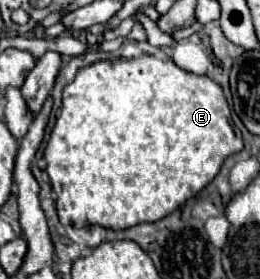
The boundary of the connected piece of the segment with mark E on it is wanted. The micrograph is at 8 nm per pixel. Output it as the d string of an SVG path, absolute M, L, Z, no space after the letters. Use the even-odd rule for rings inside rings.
M125 40L121 47L121 57L117 61L99 61L93 63L89 67L79 69L77 77L73 83L69 83L63 89L63 105L61 105L61 113L55 121L55 127L51 131L51 137L47 141L45 147L45 159L47 159L47 175L51 179L51 187L57 193L57 213L59 213L59 221L63 225L73 225L73 227L85 227L85 225L101 225L107 229L129 229L133 225L139 223L153 223L159 221L163 217L167 217L169 213L173 213L179 205L183 205L187 199L195 197L203 187L207 187L215 175L219 173L223 161L241 151L243 149L243 139L235 135L233 127L231 127L231 109L225 98L221 85L213 83L209 77L199 77L193 75L189 71L179 69L170 59L172 56L171 47L154 47L147 41L137 42L134 40ZM127 63L127 71L131 71L129 75L137 77L135 81L123 81L123 69Z

